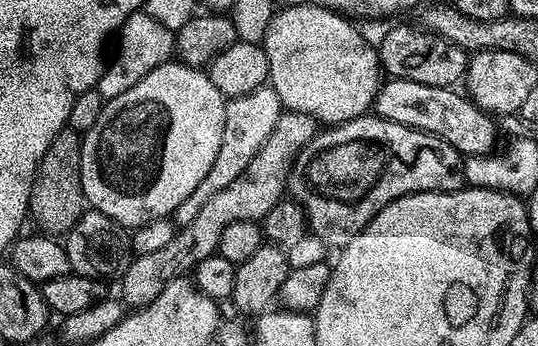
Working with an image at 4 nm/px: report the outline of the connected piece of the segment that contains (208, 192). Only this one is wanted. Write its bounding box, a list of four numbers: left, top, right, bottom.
[171,87,283,227]

